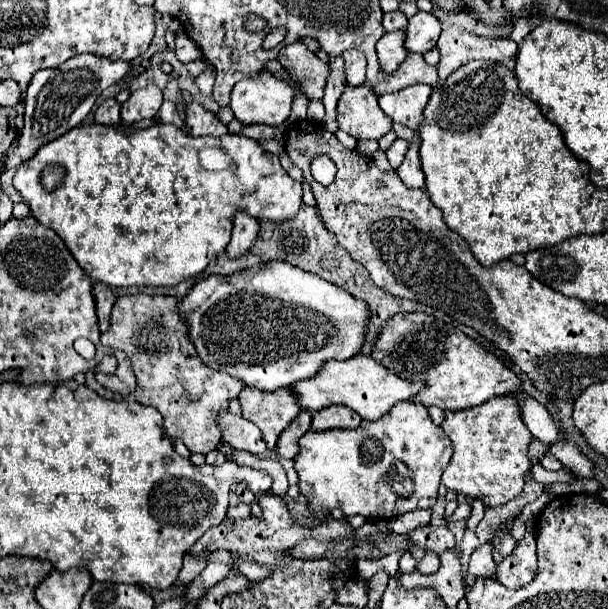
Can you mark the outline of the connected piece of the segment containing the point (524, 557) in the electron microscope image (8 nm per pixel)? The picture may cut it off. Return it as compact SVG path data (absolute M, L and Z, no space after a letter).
M525 533L525 537L517 543L513 553L497 563L497 581L505 587L523 587L535 577L535 571L535 535Z

